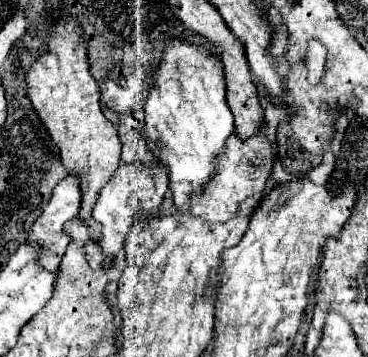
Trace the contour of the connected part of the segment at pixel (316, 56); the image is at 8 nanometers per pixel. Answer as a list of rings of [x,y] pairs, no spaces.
[[[311,40],[309,50],[307,50],[307,58],[305,58],[305,66],[309,70],[309,82],[311,84],[321,82],[321,76],[325,70],[325,56],[327,56],[327,48],[321,42]]]

